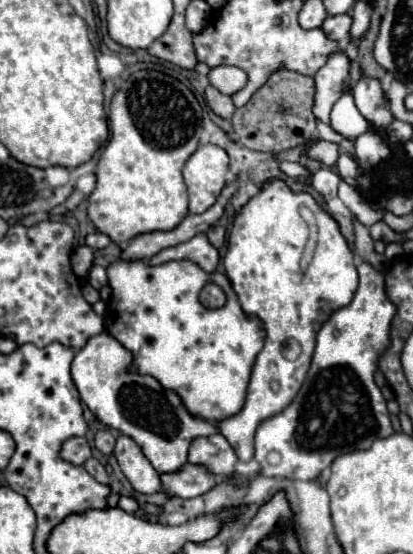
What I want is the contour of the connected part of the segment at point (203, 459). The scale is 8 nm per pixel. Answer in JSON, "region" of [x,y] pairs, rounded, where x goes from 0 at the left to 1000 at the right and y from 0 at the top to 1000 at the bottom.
{"region":[[[530,782],[506,789],[477,789],[458,807],[458,836],[492,839],[525,865],[554,861],[564,854],[564,839],[574,836],[574,821],[550,800],[550,792]]]}

